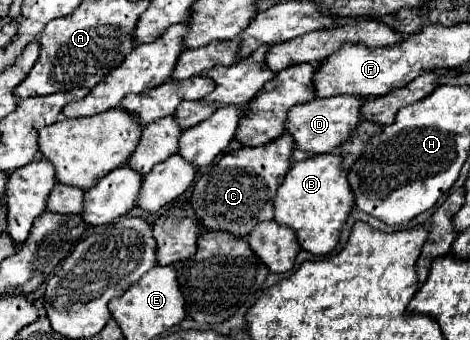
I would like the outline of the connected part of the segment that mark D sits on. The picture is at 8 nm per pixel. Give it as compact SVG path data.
M339 95L339 97L327 97L327 99L313 99L303 105L295 105L289 111L285 131L293 137L293 147L307 151L307 153L331 153L339 143L343 143L351 131L361 123L361 103L363 97L353 97L353 95Z

